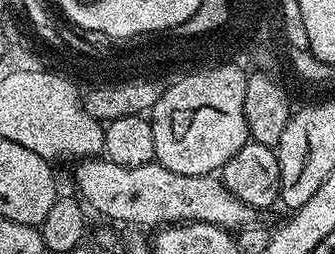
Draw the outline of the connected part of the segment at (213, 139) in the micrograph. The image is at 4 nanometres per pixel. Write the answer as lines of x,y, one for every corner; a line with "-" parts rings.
234,68
205,72
166,88
148,113
154,160
176,174
208,176
217,173
248,142
242,76

